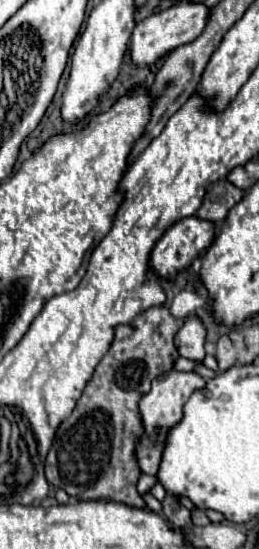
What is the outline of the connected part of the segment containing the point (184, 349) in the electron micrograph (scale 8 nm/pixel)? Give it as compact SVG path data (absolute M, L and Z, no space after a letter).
M189 318L185 320L183 328L177 332L175 336L177 342L177 350L183 358L201 362L205 358L205 328L201 324L199 318Z

